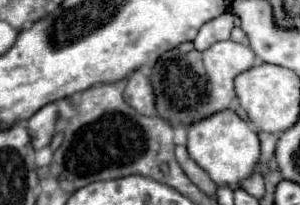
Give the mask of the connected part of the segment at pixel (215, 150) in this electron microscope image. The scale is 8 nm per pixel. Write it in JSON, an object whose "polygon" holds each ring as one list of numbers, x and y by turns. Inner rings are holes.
{"polygon":[[224,109,188,125,188,155,212,177,216,185,240,187,240,179,250,175,260,157,258,135,234,111]]}

